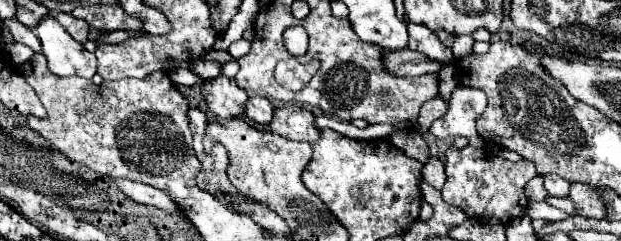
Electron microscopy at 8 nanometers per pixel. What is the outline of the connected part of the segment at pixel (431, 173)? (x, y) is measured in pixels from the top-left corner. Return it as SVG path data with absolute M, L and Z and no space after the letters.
M430 157L428 163L422 167L422 177L428 185L432 185L434 189L442 189L444 181L446 181L446 173L444 173L444 163L436 157Z

